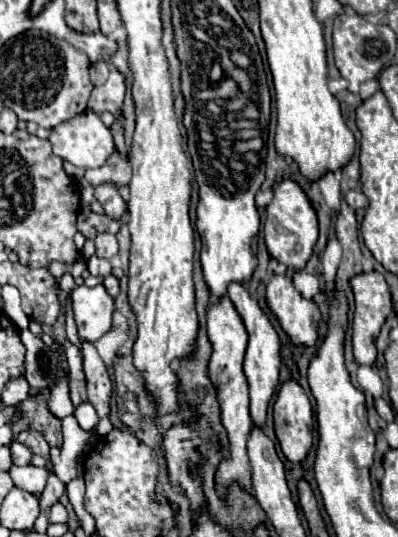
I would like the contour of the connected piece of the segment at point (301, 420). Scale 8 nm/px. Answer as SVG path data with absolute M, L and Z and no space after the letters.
M286 382L274 402L274 430L284 456L302 462L314 442L314 412L298 382Z

